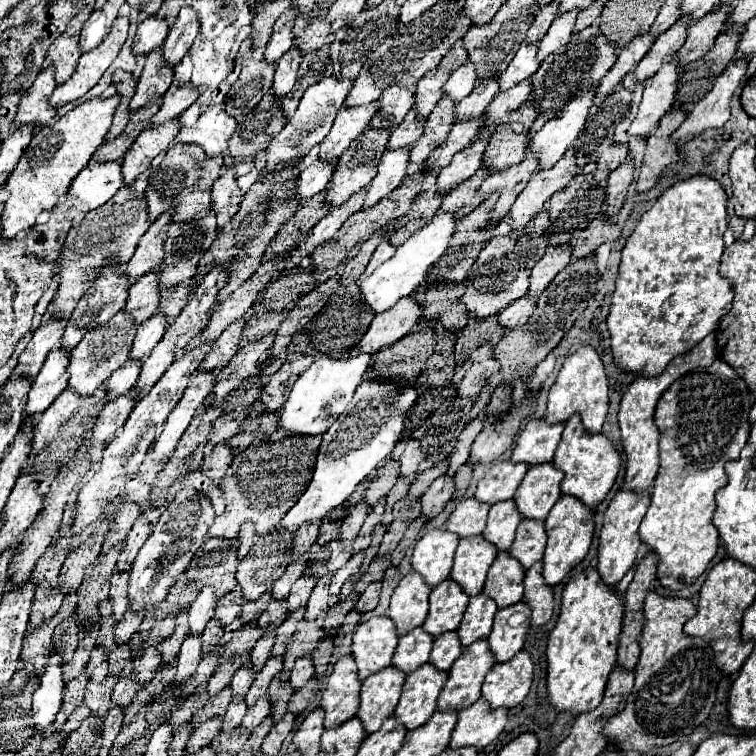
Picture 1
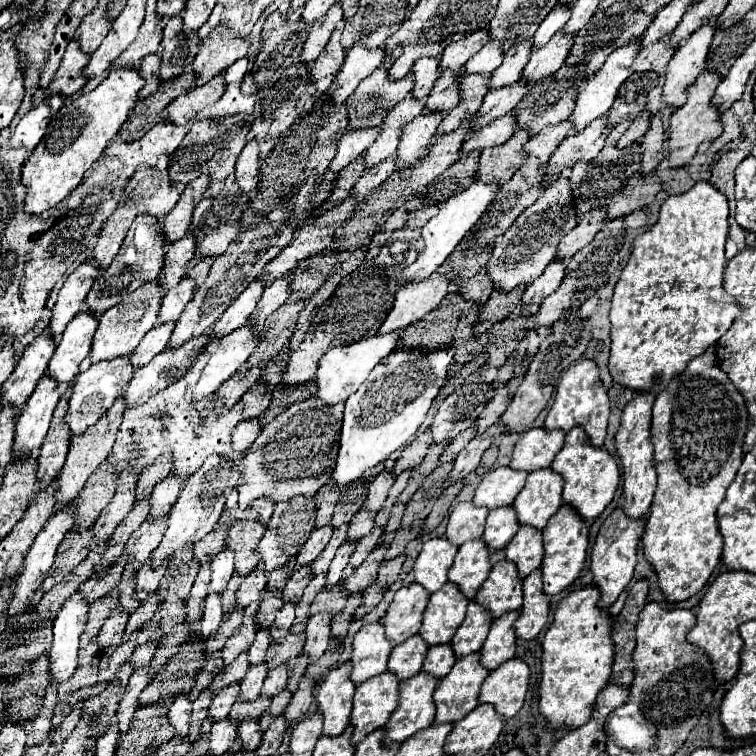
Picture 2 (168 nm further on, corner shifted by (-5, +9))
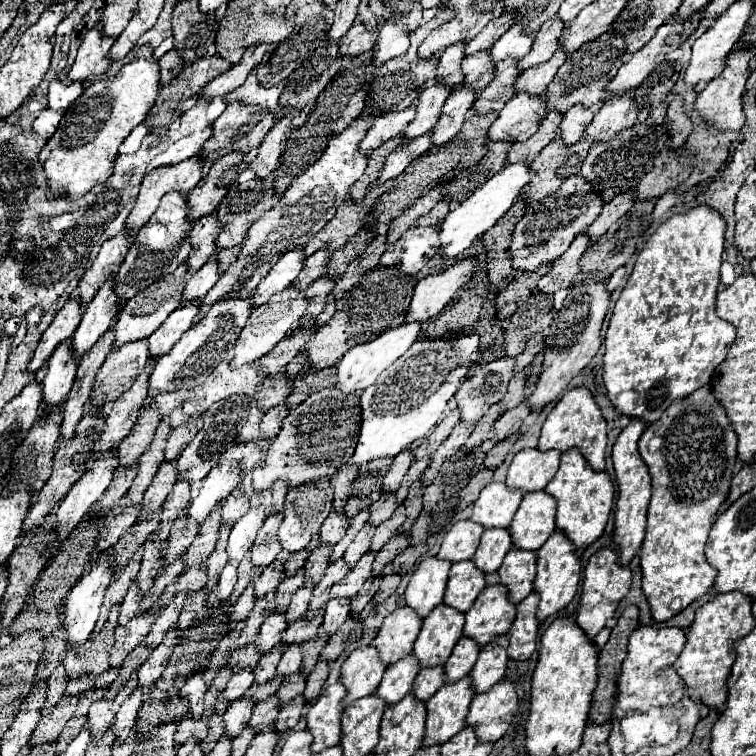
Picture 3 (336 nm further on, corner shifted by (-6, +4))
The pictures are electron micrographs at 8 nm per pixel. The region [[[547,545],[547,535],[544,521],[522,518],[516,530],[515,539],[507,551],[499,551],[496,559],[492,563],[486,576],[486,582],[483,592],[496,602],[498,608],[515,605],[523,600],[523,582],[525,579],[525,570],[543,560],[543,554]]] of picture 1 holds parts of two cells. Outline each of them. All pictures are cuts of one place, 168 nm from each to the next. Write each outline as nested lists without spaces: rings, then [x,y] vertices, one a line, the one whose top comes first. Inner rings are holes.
[[[522,518],[516,530],[515,539],[507,551],[520,561],[524,570],[527,570],[536,561],[543,560],[546,545],[544,521]]]
[[[499,551],[490,570],[488,570],[483,592],[496,602],[498,608],[509,607],[509,605],[515,605],[518,601],[523,600],[524,579],[525,570],[520,561],[512,557],[508,551]]]

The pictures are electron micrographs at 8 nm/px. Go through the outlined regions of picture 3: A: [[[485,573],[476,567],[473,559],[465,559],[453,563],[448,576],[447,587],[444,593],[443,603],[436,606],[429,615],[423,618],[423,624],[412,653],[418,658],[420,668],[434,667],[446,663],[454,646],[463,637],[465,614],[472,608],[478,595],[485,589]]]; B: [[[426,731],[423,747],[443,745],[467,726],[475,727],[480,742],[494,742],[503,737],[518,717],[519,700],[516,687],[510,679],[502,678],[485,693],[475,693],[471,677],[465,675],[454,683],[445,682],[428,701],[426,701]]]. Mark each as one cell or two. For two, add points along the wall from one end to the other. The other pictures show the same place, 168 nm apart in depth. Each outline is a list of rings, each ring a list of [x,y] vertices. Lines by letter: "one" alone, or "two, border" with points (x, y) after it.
A: two, border (443, 602), (457, 608), (464, 614)
B: two, border (476, 693), (471, 698), (468, 712), (465, 716), (467, 725)

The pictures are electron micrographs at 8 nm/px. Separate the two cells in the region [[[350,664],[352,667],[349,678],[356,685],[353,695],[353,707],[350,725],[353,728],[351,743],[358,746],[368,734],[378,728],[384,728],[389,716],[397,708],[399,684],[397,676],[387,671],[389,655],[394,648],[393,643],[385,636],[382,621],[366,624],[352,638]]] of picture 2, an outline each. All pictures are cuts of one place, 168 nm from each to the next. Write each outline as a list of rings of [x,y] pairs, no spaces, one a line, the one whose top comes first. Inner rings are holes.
[[[382,621],[366,624],[352,638],[349,678],[356,686],[387,671],[393,643],[385,636]]]
[[[385,671],[356,686],[350,721],[353,728],[351,743],[354,747],[374,730],[384,728],[389,716],[397,708],[399,684],[397,676]]]

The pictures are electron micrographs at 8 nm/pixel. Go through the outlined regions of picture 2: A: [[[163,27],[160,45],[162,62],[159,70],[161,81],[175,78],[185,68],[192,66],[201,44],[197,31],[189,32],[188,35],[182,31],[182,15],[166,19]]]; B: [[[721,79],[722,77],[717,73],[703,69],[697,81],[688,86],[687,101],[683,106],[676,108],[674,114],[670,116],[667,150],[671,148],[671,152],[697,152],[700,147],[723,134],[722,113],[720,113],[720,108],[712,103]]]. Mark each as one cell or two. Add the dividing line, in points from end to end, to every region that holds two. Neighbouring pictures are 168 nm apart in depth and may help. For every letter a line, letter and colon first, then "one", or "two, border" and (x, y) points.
A: one
B: one

